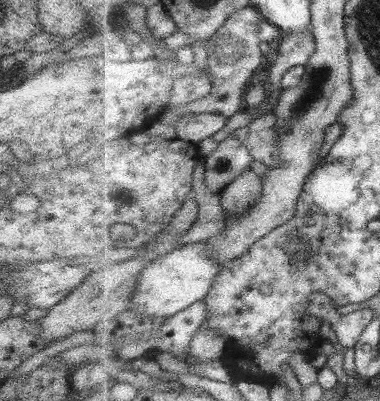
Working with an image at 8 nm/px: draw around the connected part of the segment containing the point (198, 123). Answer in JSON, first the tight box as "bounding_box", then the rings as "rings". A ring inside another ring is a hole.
{"bounding_box":[174,114,229,143],"rings":[[[188,114],[183,115],[174,127],[179,130],[181,139],[198,143],[221,132],[229,120],[229,117],[219,114]]]}

